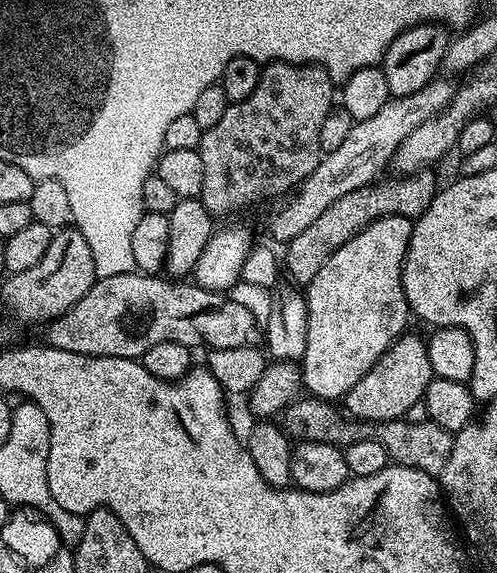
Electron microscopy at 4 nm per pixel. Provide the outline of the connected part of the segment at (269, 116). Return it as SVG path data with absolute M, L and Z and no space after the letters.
M269 63L260 70L257 89L240 103L228 103L225 117L217 125L203 132L198 145L201 165L205 168L205 181L201 185L199 198L212 216L231 215L234 211L243 211L262 199L271 199L274 195L286 196L292 189L298 188L317 169L321 158L319 134L325 117L337 103L337 83L331 74L313 63Z

